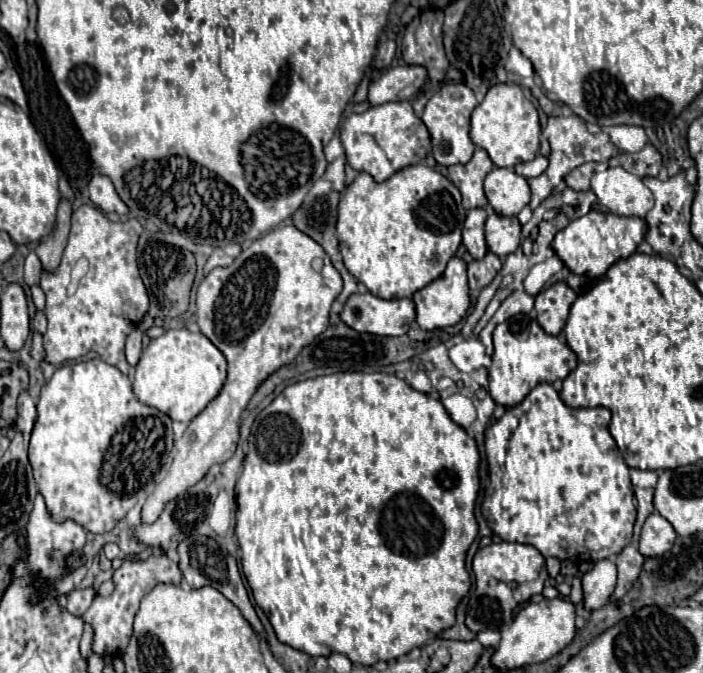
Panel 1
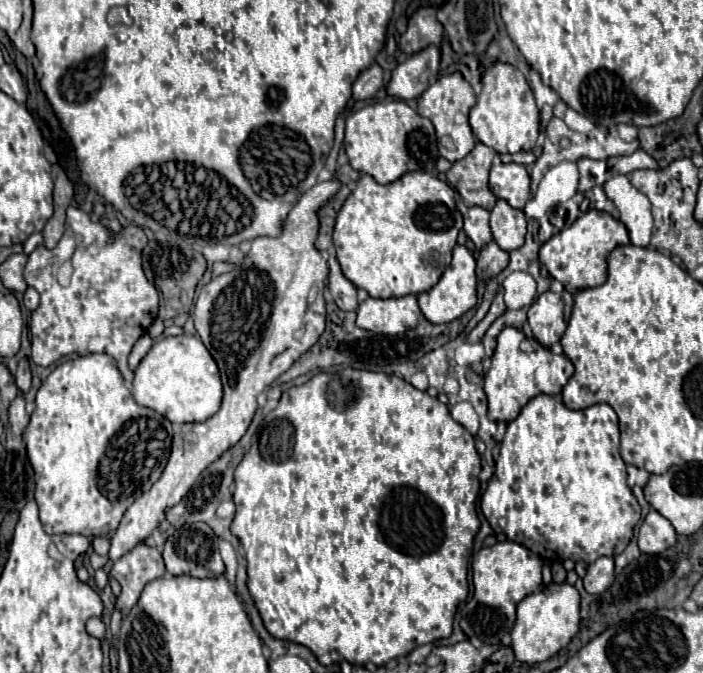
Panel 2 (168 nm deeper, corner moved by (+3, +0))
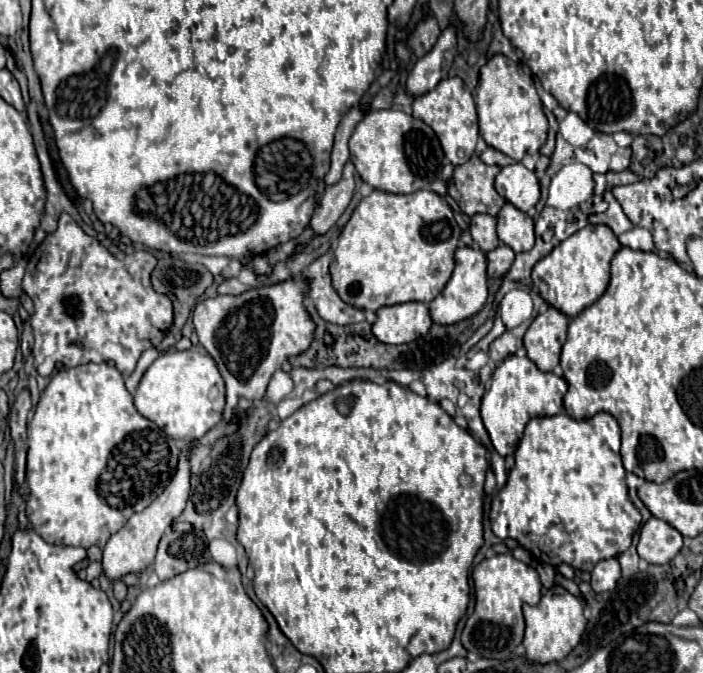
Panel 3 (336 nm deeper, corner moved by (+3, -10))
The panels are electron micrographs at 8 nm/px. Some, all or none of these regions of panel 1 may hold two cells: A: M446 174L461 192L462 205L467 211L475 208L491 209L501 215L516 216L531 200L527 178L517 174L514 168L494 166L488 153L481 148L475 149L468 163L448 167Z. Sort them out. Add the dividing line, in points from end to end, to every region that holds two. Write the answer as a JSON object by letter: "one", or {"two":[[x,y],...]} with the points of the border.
{"A":{"two":[[493,165],[492,169],[483,179],[483,192],[489,208]]}}

